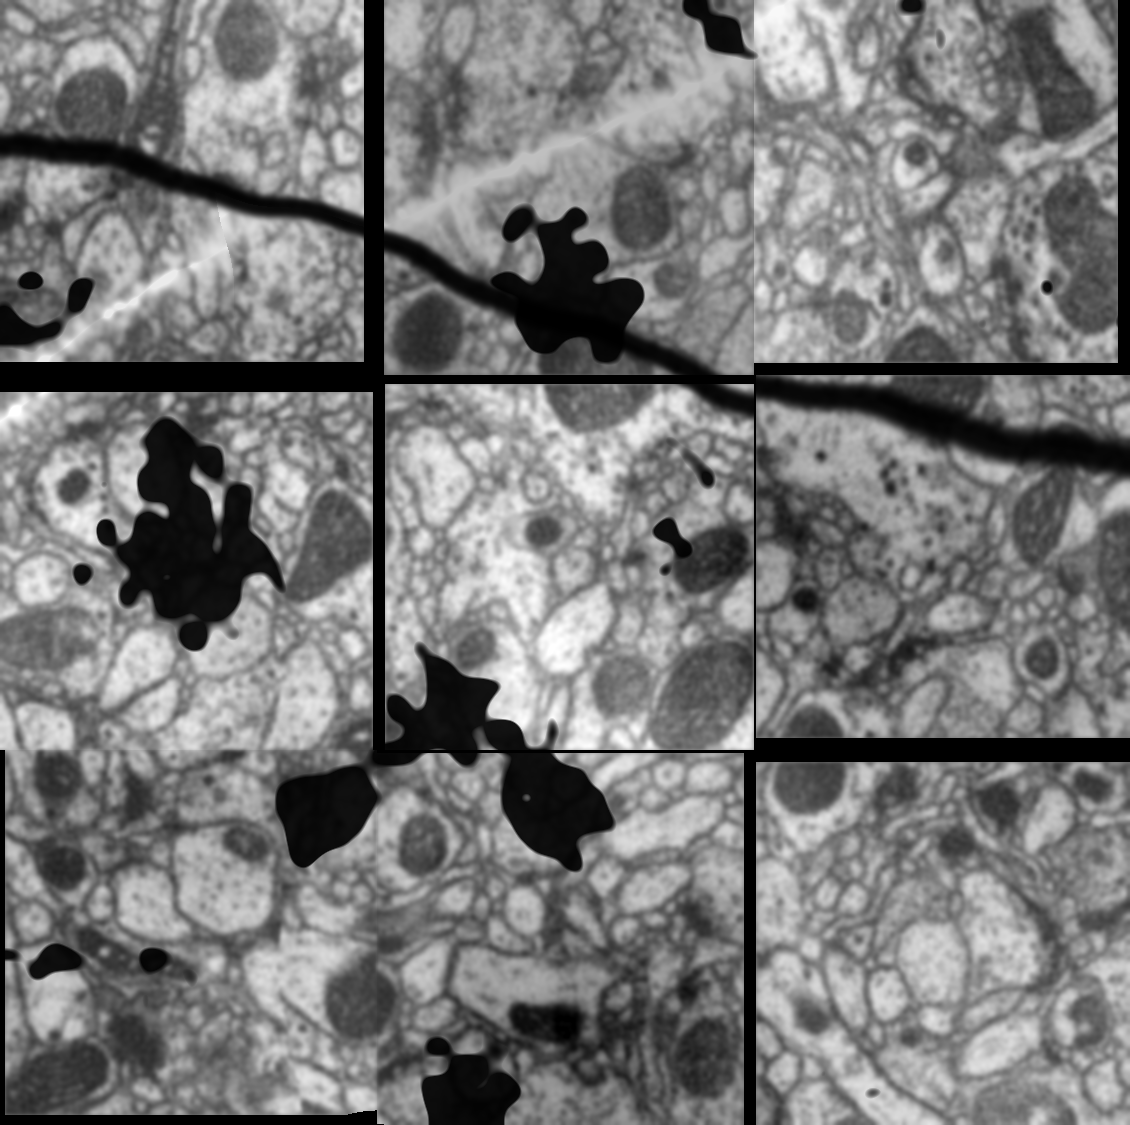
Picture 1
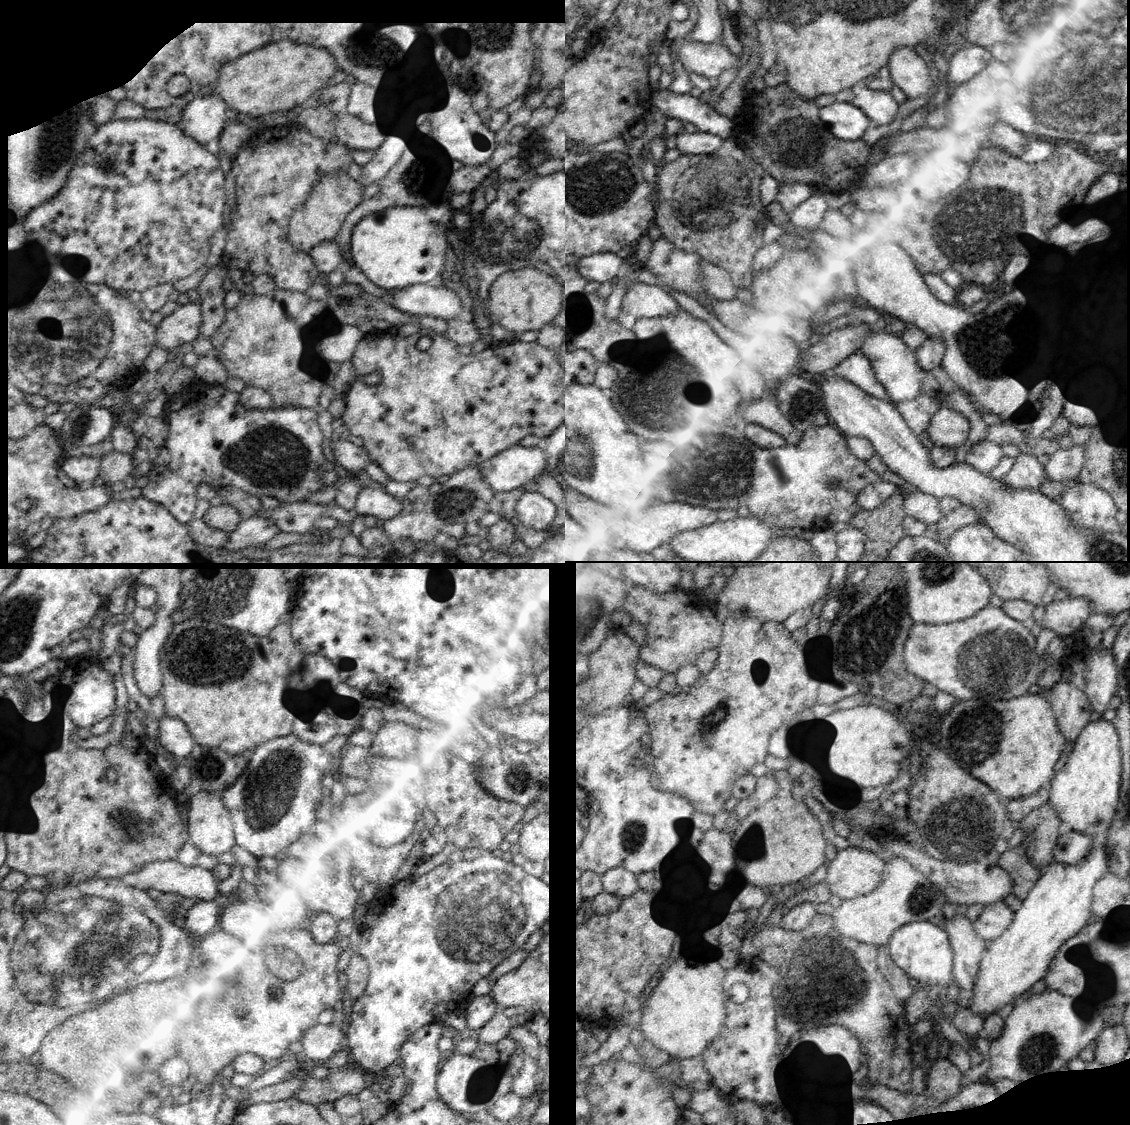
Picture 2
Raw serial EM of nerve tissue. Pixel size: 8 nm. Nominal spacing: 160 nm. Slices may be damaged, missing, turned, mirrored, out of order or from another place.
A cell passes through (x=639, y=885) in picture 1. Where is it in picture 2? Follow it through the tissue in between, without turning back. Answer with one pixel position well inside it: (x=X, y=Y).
(x=895, y=364)

